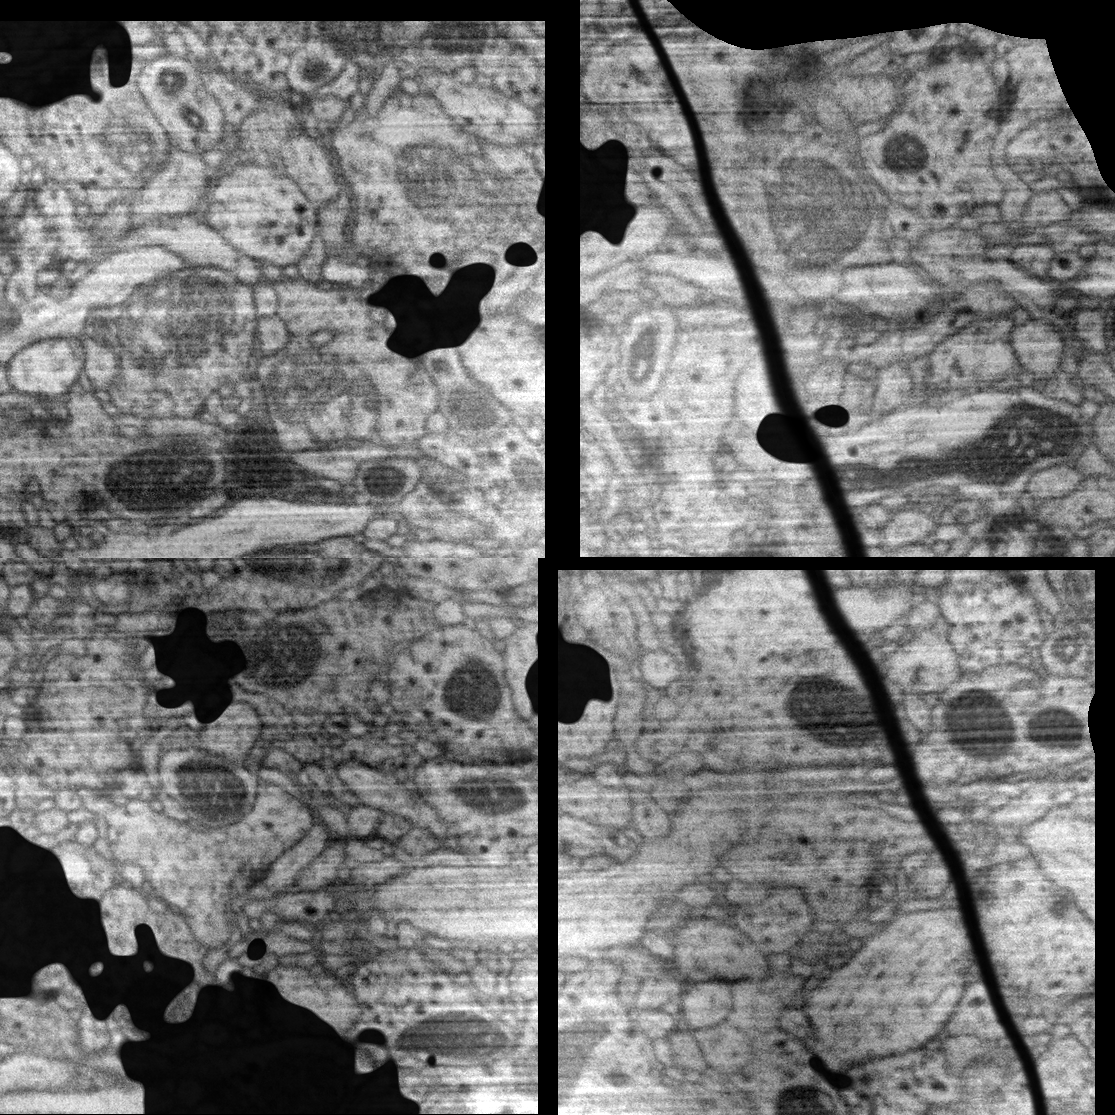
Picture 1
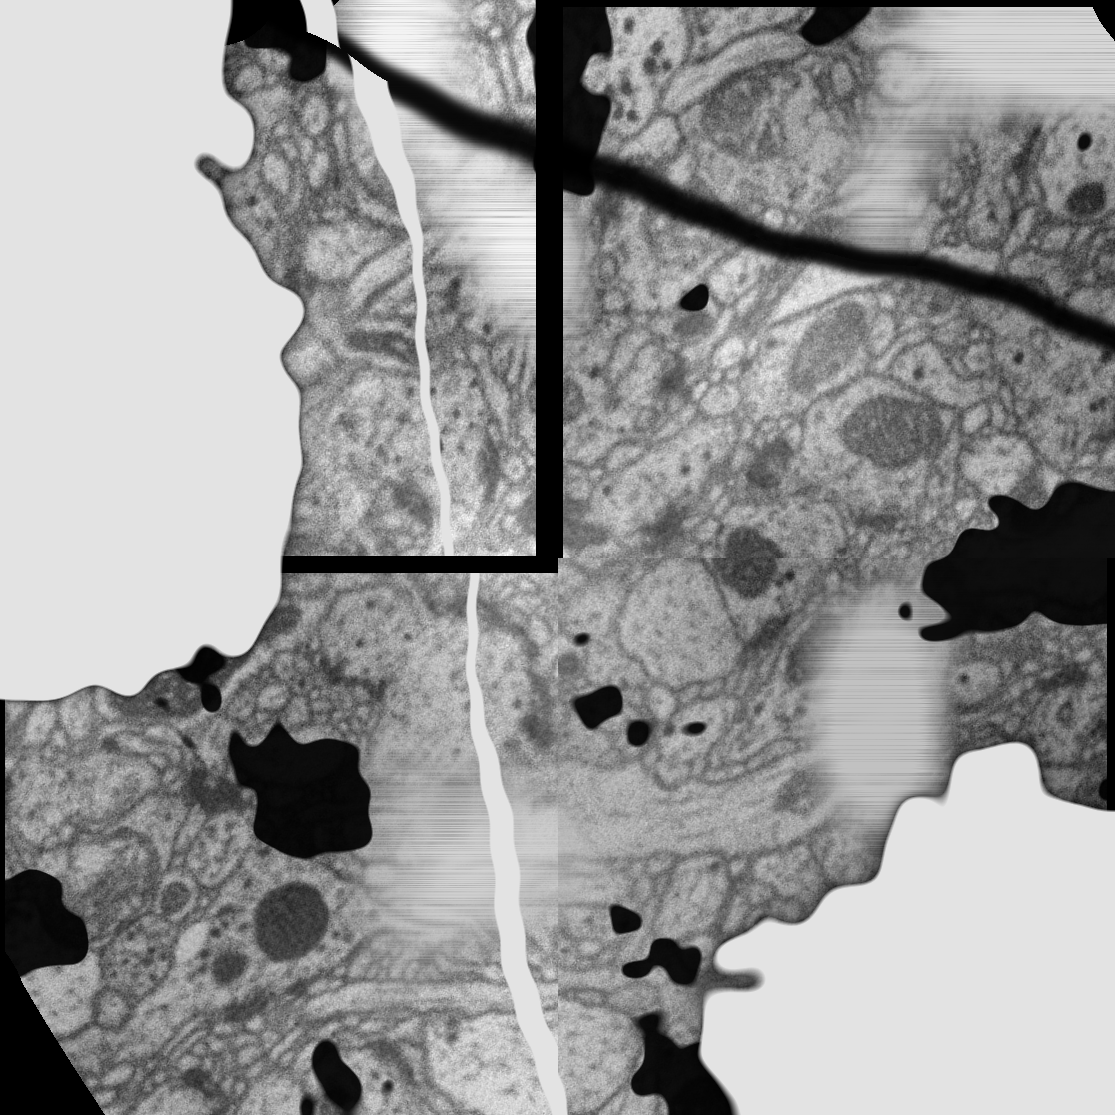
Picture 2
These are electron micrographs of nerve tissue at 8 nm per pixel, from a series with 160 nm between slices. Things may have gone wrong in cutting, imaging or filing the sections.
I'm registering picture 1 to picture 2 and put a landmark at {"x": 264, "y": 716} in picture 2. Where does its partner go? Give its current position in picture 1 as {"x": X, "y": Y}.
{"x": 936, "y": 533}

